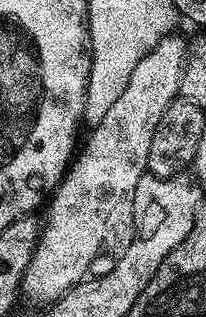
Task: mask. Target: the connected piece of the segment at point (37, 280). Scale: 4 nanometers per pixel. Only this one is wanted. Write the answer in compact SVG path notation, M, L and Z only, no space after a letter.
M171 33L163 37L157 45L132 69L132 77L128 77L128 85L120 98L112 104L112 109L104 113L98 123L93 124L90 137L86 141L86 148L82 156L75 158L69 164L62 182L49 196L46 211L46 223L41 224L38 244L26 275L22 279L23 288L28 292L34 291L38 299L53 301L59 299L65 291L71 291L76 284L87 278L90 266L98 259L101 251L121 253L128 249L134 240L134 194L140 177L148 171L148 149L152 149L152 137L160 117L164 117L164 109L173 99L179 98L178 86L182 80L182 71L186 67L188 58L188 43Z

